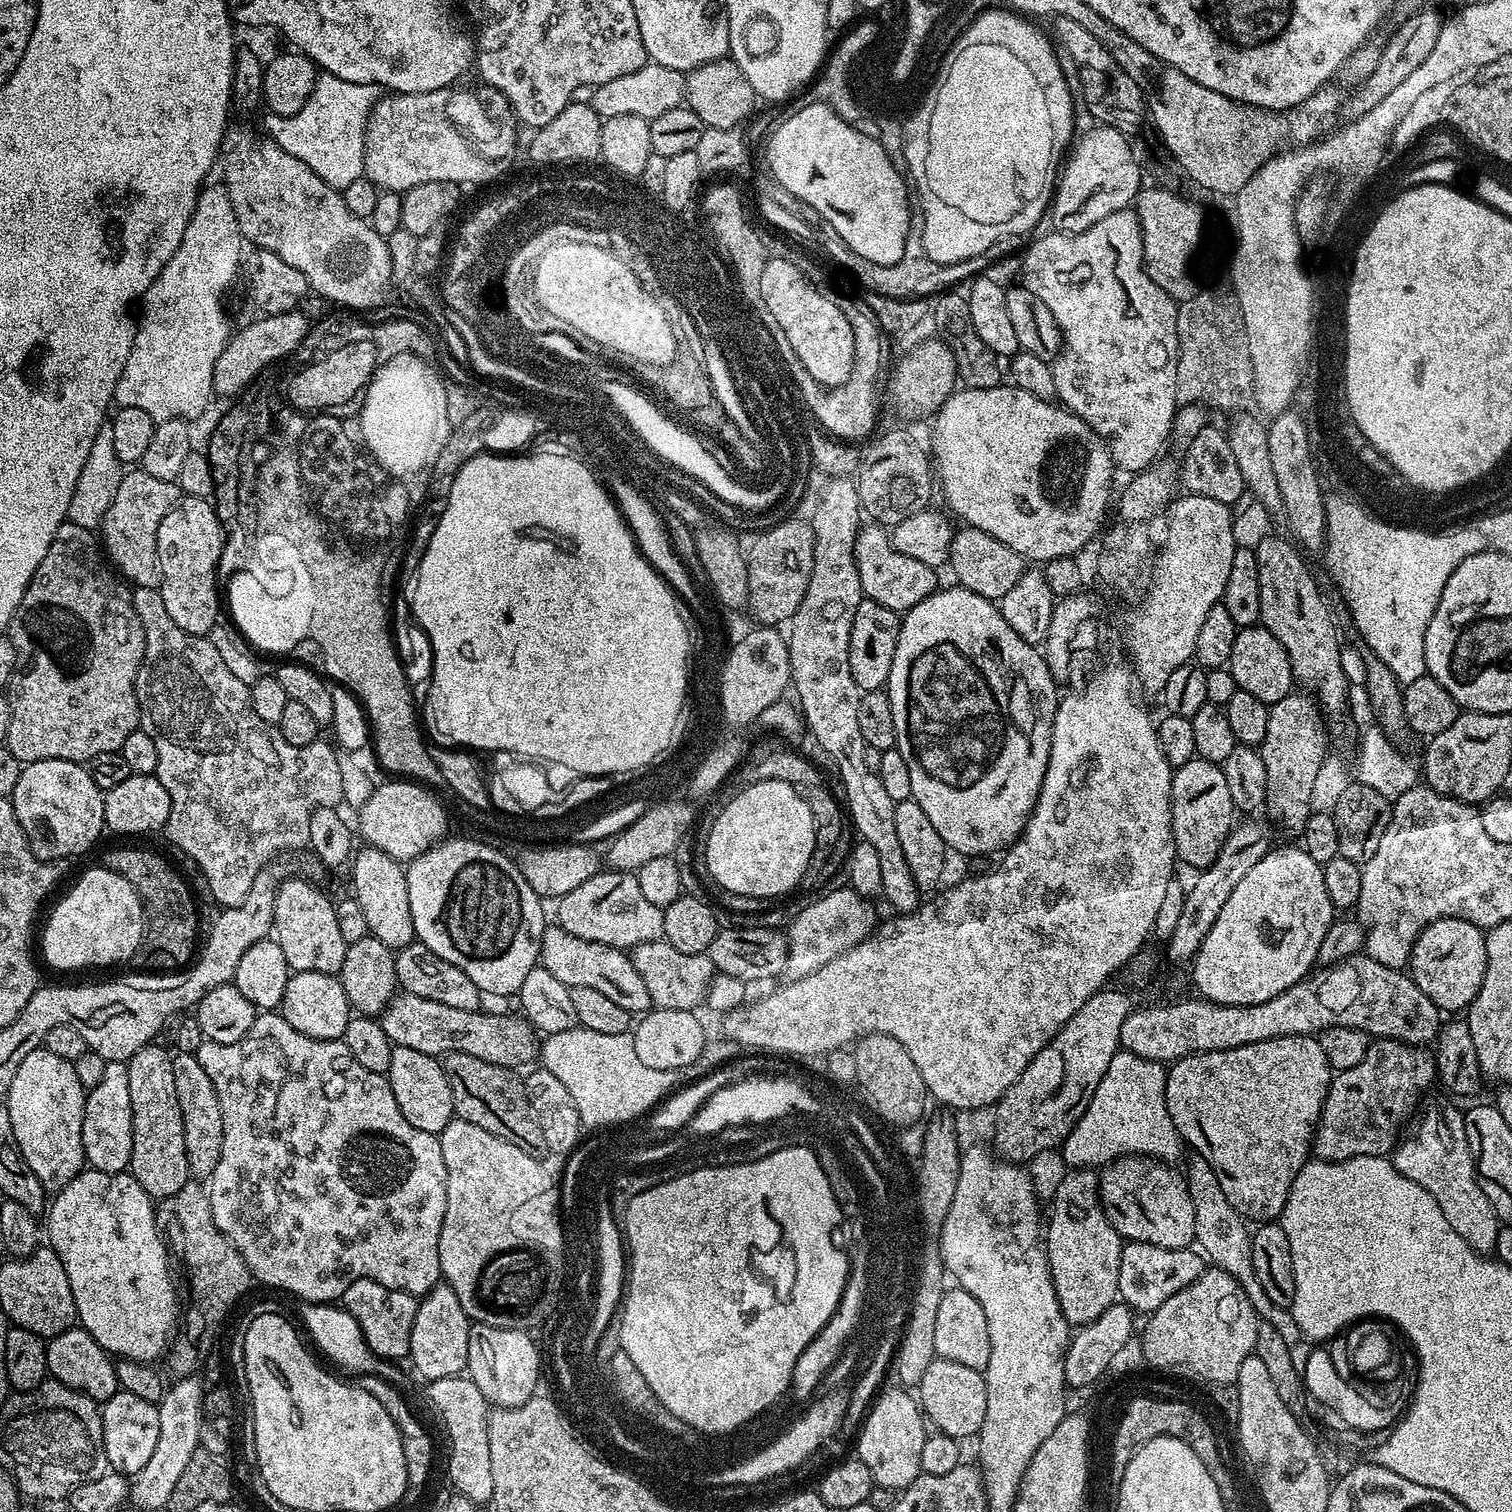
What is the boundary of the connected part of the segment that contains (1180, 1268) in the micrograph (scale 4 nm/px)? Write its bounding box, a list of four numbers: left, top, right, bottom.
[1119,1240,1205,1314]

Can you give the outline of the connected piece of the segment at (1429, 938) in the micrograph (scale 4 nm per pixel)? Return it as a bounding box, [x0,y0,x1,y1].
[1410,918,1488,1013]

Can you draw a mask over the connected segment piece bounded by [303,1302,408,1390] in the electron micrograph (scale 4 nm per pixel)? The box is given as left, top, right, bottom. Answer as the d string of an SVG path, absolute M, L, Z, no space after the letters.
M308 1302L303 1307L304 1324L308 1327L313 1342L320 1347L319 1355L321 1357L324 1355L325 1361L333 1360L338 1367L345 1368L348 1372L356 1372L355 1374L360 1376L377 1376L390 1382L390 1386L401 1390L407 1389L408 1376L400 1369L401 1365L390 1360L383 1360L378 1354L374 1354L374 1350L370 1350L370 1346L366 1346L366 1338L358 1326L358 1322L354 1322L354 1318L344 1307L337 1306L332 1302L327 1304Z

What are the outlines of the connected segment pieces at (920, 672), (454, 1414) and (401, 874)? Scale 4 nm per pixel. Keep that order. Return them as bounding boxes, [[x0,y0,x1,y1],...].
[[886,587,1058,856],[427,1375,494,1505],[351,846,416,950]]

